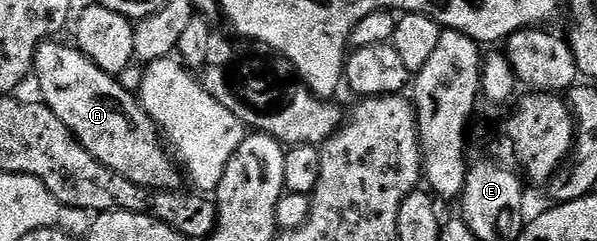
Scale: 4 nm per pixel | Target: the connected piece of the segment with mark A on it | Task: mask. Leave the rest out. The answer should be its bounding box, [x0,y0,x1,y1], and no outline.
[33,42,183,191]

